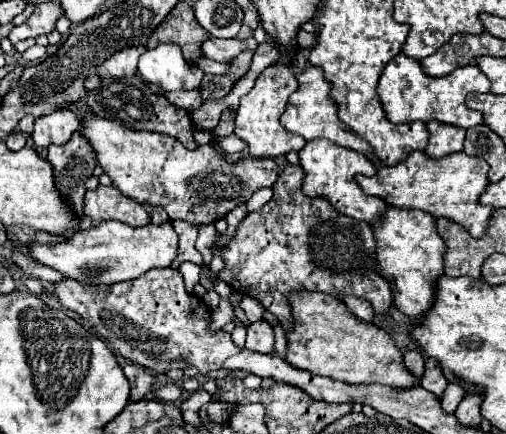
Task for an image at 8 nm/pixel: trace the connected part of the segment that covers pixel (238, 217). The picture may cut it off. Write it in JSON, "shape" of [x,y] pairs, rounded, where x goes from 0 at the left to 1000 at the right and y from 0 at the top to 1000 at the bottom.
{"shape":[[[476,475],[476,479],[464,479],[464,484],[457,484],[457,493],[449,493],[449,512],[453,512],[453,525],[441,535],[441,544],[449,548],[449,544],[457,544],[457,535],[464,535],[464,521],[480,507],[480,498],[488,498],[488,484],[484,484],[484,475]]]}

